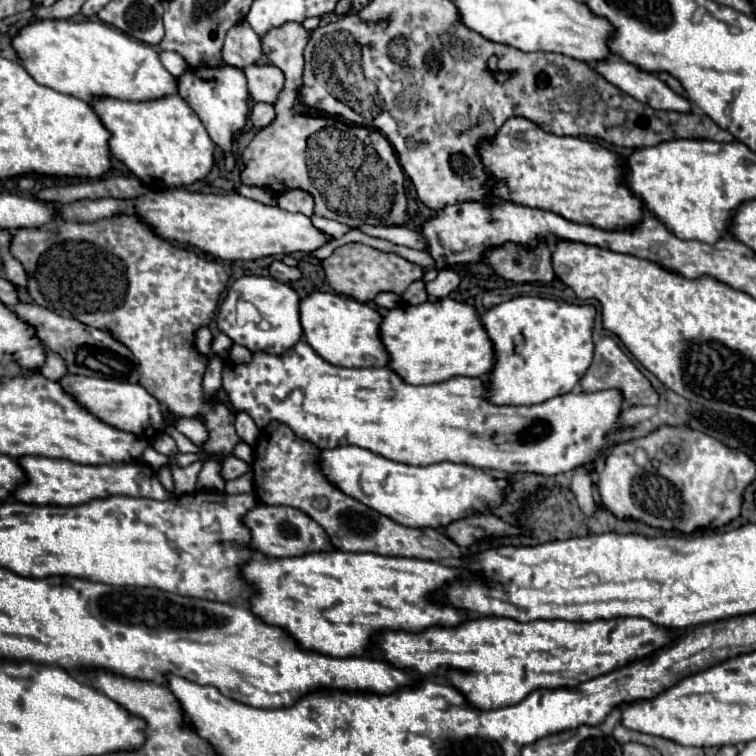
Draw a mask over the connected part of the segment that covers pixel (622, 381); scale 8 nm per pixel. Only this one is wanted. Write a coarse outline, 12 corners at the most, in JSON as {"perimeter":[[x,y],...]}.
{"perimeter":[[610,337],[596,343],[582,391],[620,387],[632,405],[658,393]]}

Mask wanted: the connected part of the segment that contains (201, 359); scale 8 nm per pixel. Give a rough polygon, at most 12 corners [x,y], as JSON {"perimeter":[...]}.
{"perimeter":[[140,219],[18,229],[34,303],[110,331],[224,481],[234,413],[206,401],[228,275]]}

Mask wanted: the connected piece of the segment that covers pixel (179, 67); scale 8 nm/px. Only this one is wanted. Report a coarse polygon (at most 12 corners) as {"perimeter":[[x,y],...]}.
{"perimeter":[[160,51],[160,61],[174,77],[188,67],[182,55]]}

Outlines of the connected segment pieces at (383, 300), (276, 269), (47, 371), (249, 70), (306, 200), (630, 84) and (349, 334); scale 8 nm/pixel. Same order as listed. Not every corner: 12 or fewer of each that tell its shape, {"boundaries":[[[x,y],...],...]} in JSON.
{"boundaries":[[[390,291],[376,297],[376,305],[394,309],[402,303],[400,295]],[[272,261],[268,275],[282,283],[300,279],[298,267]],[[46,349],[42,375],[54,381],[66,373],[64,361]],[[274,65],[244,69],[256,101],[274,105],[284,75]],[[290,189],[278,207],[310,217],[314,199],[306,191]],[[614,57],[596,63],[626,95],[662,111],[690,101],[654,73]],[[346,295],[302,299],[306,343],[332,365],[386,367],[382,315]]]}

